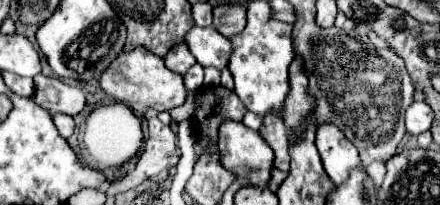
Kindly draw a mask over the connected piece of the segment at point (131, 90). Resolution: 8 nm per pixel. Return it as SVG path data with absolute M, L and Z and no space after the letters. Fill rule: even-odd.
M138 47L128 53L120 53L100 77L100 87L104 89L106 95L128 105L138 115L144 115L148 109L170 111L172 107L182 105L188 95L182 75L168 71L168 67L164 65L164 59L156 57L144 47Z

